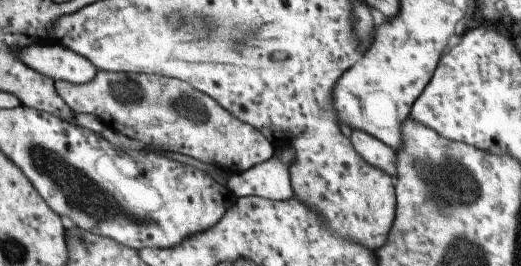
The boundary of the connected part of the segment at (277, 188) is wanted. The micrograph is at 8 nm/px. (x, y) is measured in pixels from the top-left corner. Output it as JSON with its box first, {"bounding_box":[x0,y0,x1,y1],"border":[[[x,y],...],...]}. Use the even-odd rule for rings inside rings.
{"bounding_box":[228,158,295,201],"border":[[[271,158],[270,162],[262,164],[262,176],[264,176],[264,186],[234,186],[234,180],[228,180],[228,186],[238,194],[238,196],[264,196],[273,201],[289,201],[295,196],[291,181],[290,163],[282,164],[276,158]]]}

